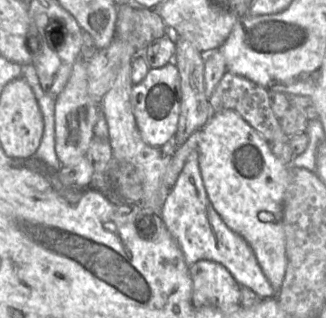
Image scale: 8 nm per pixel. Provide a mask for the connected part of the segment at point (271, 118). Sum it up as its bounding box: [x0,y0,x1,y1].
[209,71,290,143]

